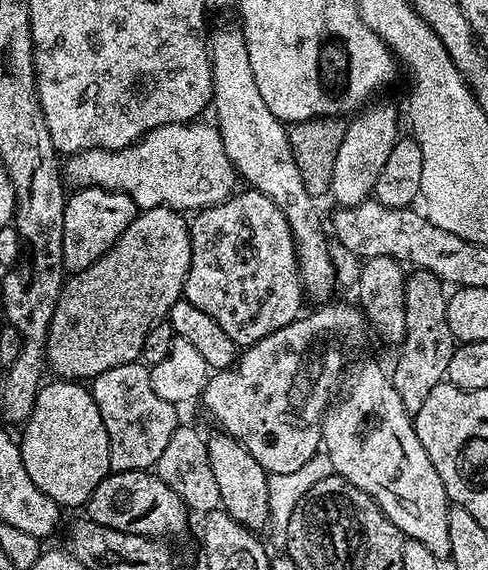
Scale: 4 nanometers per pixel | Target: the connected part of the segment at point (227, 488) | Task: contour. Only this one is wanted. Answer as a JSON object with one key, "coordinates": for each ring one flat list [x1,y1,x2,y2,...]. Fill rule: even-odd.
{"coordinates":[[215,431,215,434,210,434,207,437,207,450,217,489,221,494,220,506,250,530,259,531,262,526,264,528,269,522,270,513,267,472,242,443,228,433]]}

